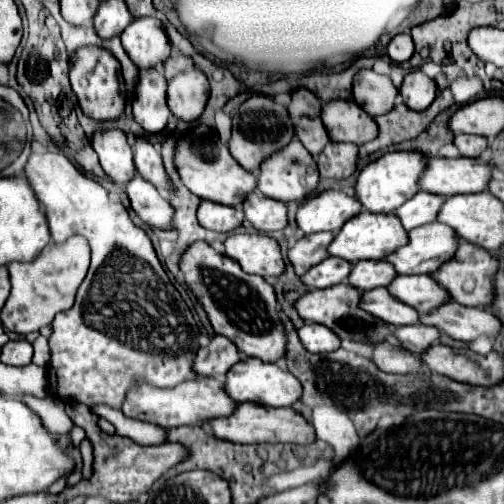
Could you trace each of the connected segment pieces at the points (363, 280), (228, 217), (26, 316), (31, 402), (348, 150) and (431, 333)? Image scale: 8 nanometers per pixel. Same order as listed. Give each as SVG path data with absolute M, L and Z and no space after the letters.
M359 260L351 266L347 282L359 292L365 292L367 288L387 286L395 276L397 274L385 260Z
M201 200L197 208L197 220L207 230L231 232L243 224L243 210L237 206L223 206L217 202Z
M71 236L61 244L49 244L43 252L31 262L11 262L11 294L1 310L3 326L17 334L39 332L43 326L49 326L55 314L69 310L75 300L75 292L81 286L87 268L89 268L89 244L83 236Z
M23 396L21 400L41 418L44 429L54 440L57 440L59 435L71 431L73 422L65 414L63 402L57 400L55 396L47 396L43 400L37 400L33 396Z
M329 142L325 150L317 156L317 166L321 178L349 178L355 172L357 146L355 144L337 144Z
M411 324L411 326L395 328L393 336L405 350L409 350L411 354L419 354L423 352L423 348L429 348L433 342L437 342L439 330L427 328L423 324Z

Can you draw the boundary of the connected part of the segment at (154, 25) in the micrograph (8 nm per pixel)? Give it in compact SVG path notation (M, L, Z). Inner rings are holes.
M153 16L135 18L121 32L121 42L125 52L139 68L149 68L149 64L161 64L171 52L171 44L165 36L163 24Z

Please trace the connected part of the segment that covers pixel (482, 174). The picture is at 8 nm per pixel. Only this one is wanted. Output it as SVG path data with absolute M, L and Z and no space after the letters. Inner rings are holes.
M431 158L417 188L439 196L483 192L491 180L491 170L493 166L479 158Z

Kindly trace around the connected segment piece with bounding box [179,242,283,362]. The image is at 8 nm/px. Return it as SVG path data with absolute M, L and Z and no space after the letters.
M207 242L187 246L179 258L179 270L185 274L189 290L205 308L215 334L229 338L239 352L265 362L283 356L283 324L279 320L279 308L271 284L261 276L245 274L235 260L215 252Z

